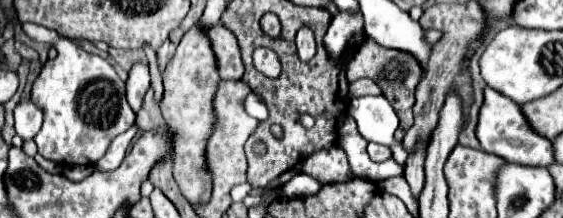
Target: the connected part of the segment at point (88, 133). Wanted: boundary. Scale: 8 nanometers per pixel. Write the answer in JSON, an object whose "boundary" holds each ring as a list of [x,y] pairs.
{"boundary":[[[23,24],[23,30],[32,40],[49,42],[57,48],[57,58],[45,62],[43,72],[33,82],[33,102],[45,114],[43,128],[35,136],[39,154],[55,164],[95,164],[111,140],[135,122],[125,98],[125,82],[105,58],[85,52],[69,38],[35,24]]]}

